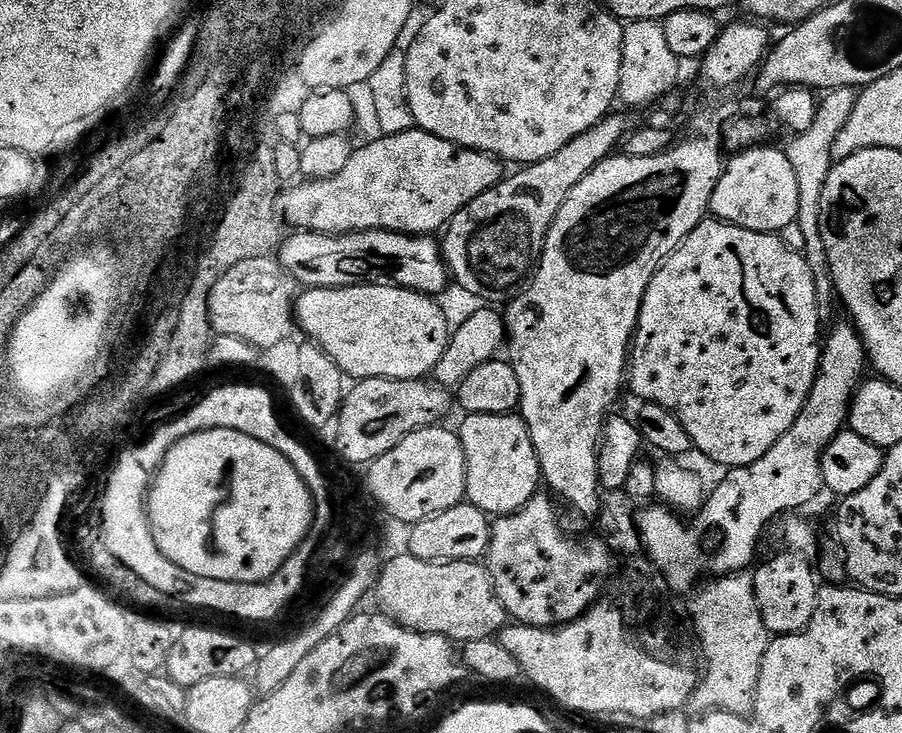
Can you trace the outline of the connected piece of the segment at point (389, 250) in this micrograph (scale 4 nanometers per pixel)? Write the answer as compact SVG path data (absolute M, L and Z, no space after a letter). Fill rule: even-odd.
M296 230L281 243L278 259L297 285L305 289L394 284L397 288L409 288L435 297L436 292L450 284L441 241L431 235L407 236L401 232L373 230L347 232L345 236L327 236L321 232Z

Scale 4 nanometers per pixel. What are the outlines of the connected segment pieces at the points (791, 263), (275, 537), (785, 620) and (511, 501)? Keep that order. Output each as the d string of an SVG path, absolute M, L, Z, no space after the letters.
M706 218L701 224L671 252L663 266L654 274L650 286L644 295L640 317L636 323L636 335L630 349L630 388L637 396L637 401L651 402L670 410L678 422L690 434L693 449L704 456L709 456L724 470L749 468L754 462L782 438L794 426L806 398L816 381L816 373L820 371L820 354L822 351L822 321L818 314L818 298L814 286L814 274L810 274L810 266L803 252L790 250L779 235L770 232L755 232L739 228L733 224L725 224L723 220Z
M205 428L203 432L191 432L189 436L180 441L164 456L158 471L154 476L154 483L148 490L148 521L154 534L154 542L158 542L158 550L174 566L194 574L198 578L214 578L218 582L242 582L243 584L257 584L268 580L282 565L294 554L296 547L301 544L312 532L314 519L314 505L312 495L308 493L306 482L294 470L294 466L274 446L266 446L266 442L258 442L258 438L250 438L238 430L225 428Z
M787 550L781 551L781 553L781 556L776 556L773 560L766 561L760 569L755 569L754 594L757 598L758 610L762 614L762 622L766 622L769 633L776 636L793 636L796 632L803 632L804 627L810 622L821 585L818 583L817 569L813 565L811 568L808 565L811 563L805 557Z
M478 414L465 415L463 419L458 435L466 454L467 499L492 518L508 516L526 506L526 502L537 495L539 488L536 487L541 487L542 477L534 442L523 416Z

